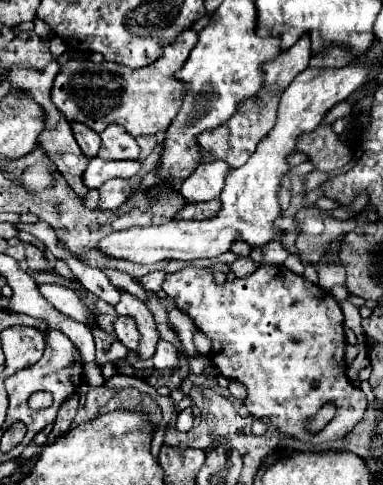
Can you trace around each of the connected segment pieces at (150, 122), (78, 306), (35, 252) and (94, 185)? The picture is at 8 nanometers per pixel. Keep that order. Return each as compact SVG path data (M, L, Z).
M193 29L183 31L175 43L165 47L163 55L155 63L137 71L111 61L93 63L89 59L73 59L65 63L55 77L51 89L53 103L69 121L85 123L97 133L101 133L109 123L123 125L133 137L165 133L181 107L181 99L185 97L185 83L181 83L175 73L185 65L195 43L197 33Z
M41 283L41 285L37 285L37 289L41 289L41 295L51 305L55 305L61 313L67 313L75 321L87 323L89 313L87 313L85 305L77 299L77 295L73 291L69 291L67 287L61 287L61 285L51 285L51 283Z
M27 245L27 267L35 269L35 271L51 271L51 261L43 255L43 251L39 251L35 245Z
M93 157L89 167L83 173L83 183L89 189L99 189L105 181L115 177L133 177L143 169L139 161L105 161L99 157Z

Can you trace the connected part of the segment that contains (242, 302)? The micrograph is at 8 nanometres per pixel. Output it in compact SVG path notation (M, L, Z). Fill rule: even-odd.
M185 267L173 275L169 275L163 283L163 291L177 301L177 307L185 311L211 341L211 361L219 369L219 375L237 379L247 387L245 407L251 415L259 419L269 419L283 433L299 437L309 443L323 443L331 439L343 437L351 431L357 419L363 417L367 407L365 393L353 385L347 377L347 363L343 361L345 353L345 333L343 333L343 313L335 297L323 291L319 285L305 281L301 275L291 273L287 267L259 267L253 275L245 279L225 281L223 285L215 285L213 275L205 269ZM335 401L337 413L335 417L319 431L309 431L309 419L327 403Z

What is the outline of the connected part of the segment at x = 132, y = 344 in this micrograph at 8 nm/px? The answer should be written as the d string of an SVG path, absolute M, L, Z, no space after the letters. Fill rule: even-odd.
M119 317L115 321L115 333L127 349L139 347L139 331L137 331L137 325L133 323L133 317Z

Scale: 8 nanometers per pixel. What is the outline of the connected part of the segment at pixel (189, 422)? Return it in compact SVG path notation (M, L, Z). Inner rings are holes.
M187 407L187 409L183 409L183 411L179 413L175 429L177 429L177 431L189 431L191 427L193 427L193 411L191 411L191 407Z

